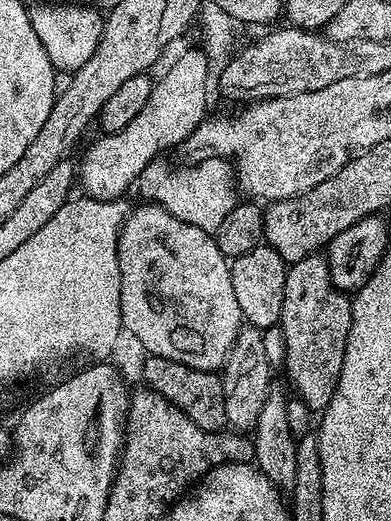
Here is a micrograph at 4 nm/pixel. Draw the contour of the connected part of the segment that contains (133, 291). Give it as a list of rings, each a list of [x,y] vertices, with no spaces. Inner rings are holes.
[[[157,203],[142,204],[130,210],[117,242],[121,326],[141,342],[142,349],[149,355],[167,357],[200,371],[220,372],[243,326],[239,301],[235,301],[235,289],[231,289],[230,260],[225,258],[210,232],[187,225],[187,221],[179,221],[179,217],[171,217],[171,213]]]

